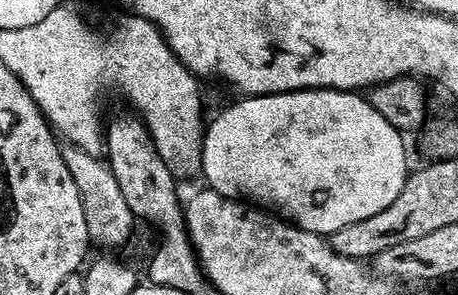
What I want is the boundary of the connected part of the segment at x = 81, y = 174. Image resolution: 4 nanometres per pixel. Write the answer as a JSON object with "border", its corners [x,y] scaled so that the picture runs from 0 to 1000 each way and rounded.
{"border":[[[142,485],[133,502],[138,519],[138,559],[146,559],[146,586],[164,610],[164,641],[172,641],[172,681],[181,681],[181,739],[190,749],[190,790],[197,827],[221,837],[264,837],[290,797],[295,739],[286,708],[277,702],[277,681],[269,671],[269,651],[260,644],[260,614],[251,614],[251,586],[242,586],[236,549],[227,536],[199,525],[172,505],[162,485]]]}

